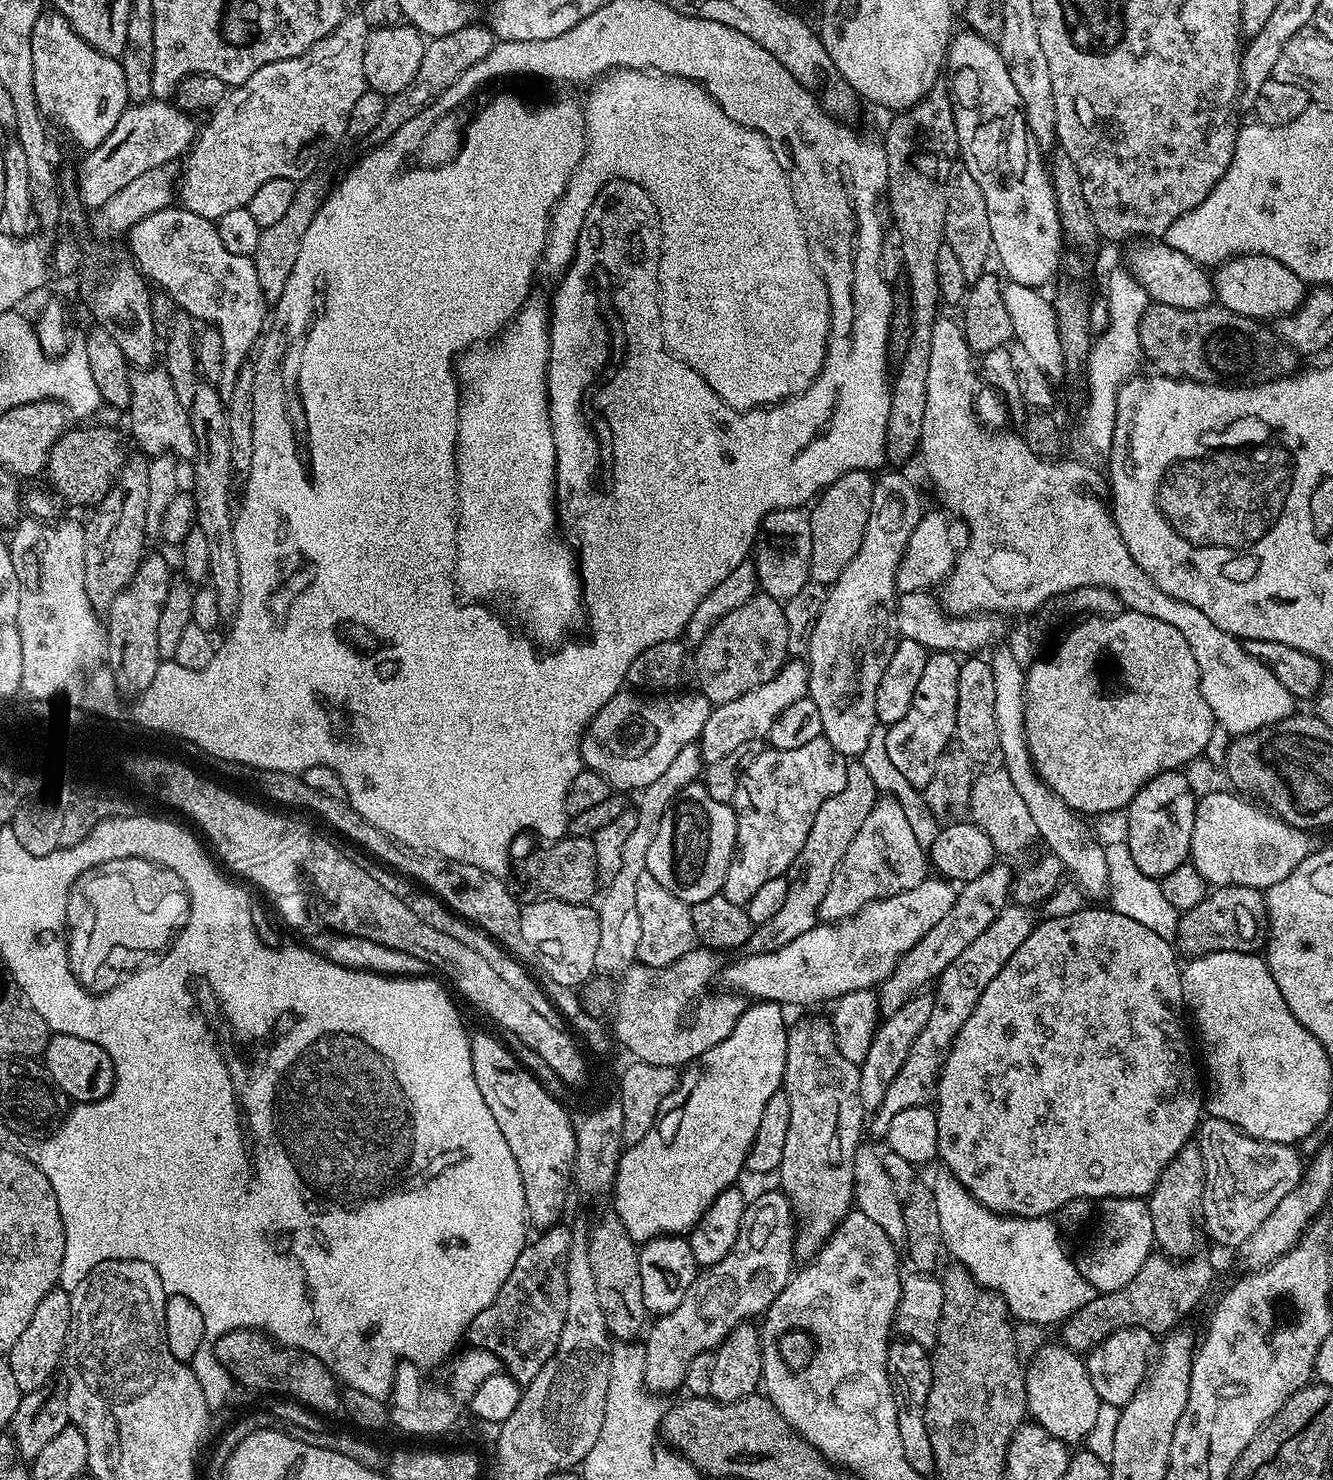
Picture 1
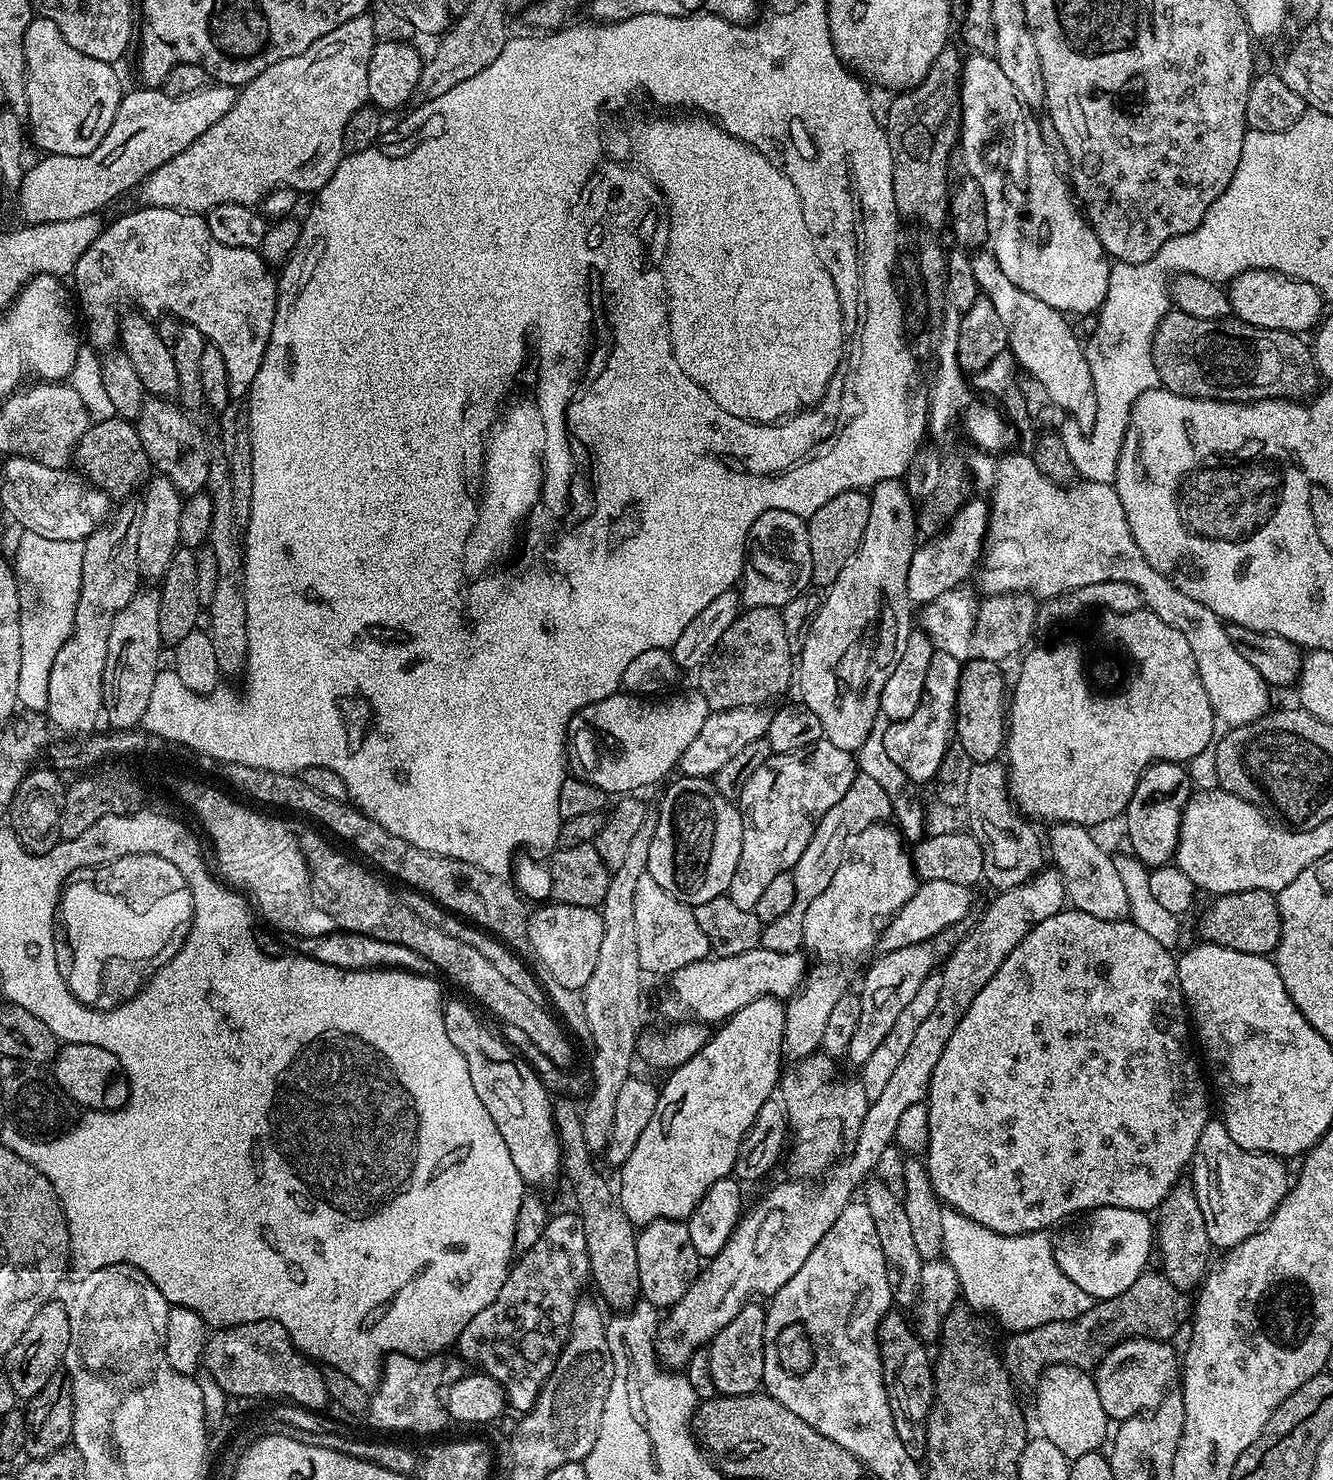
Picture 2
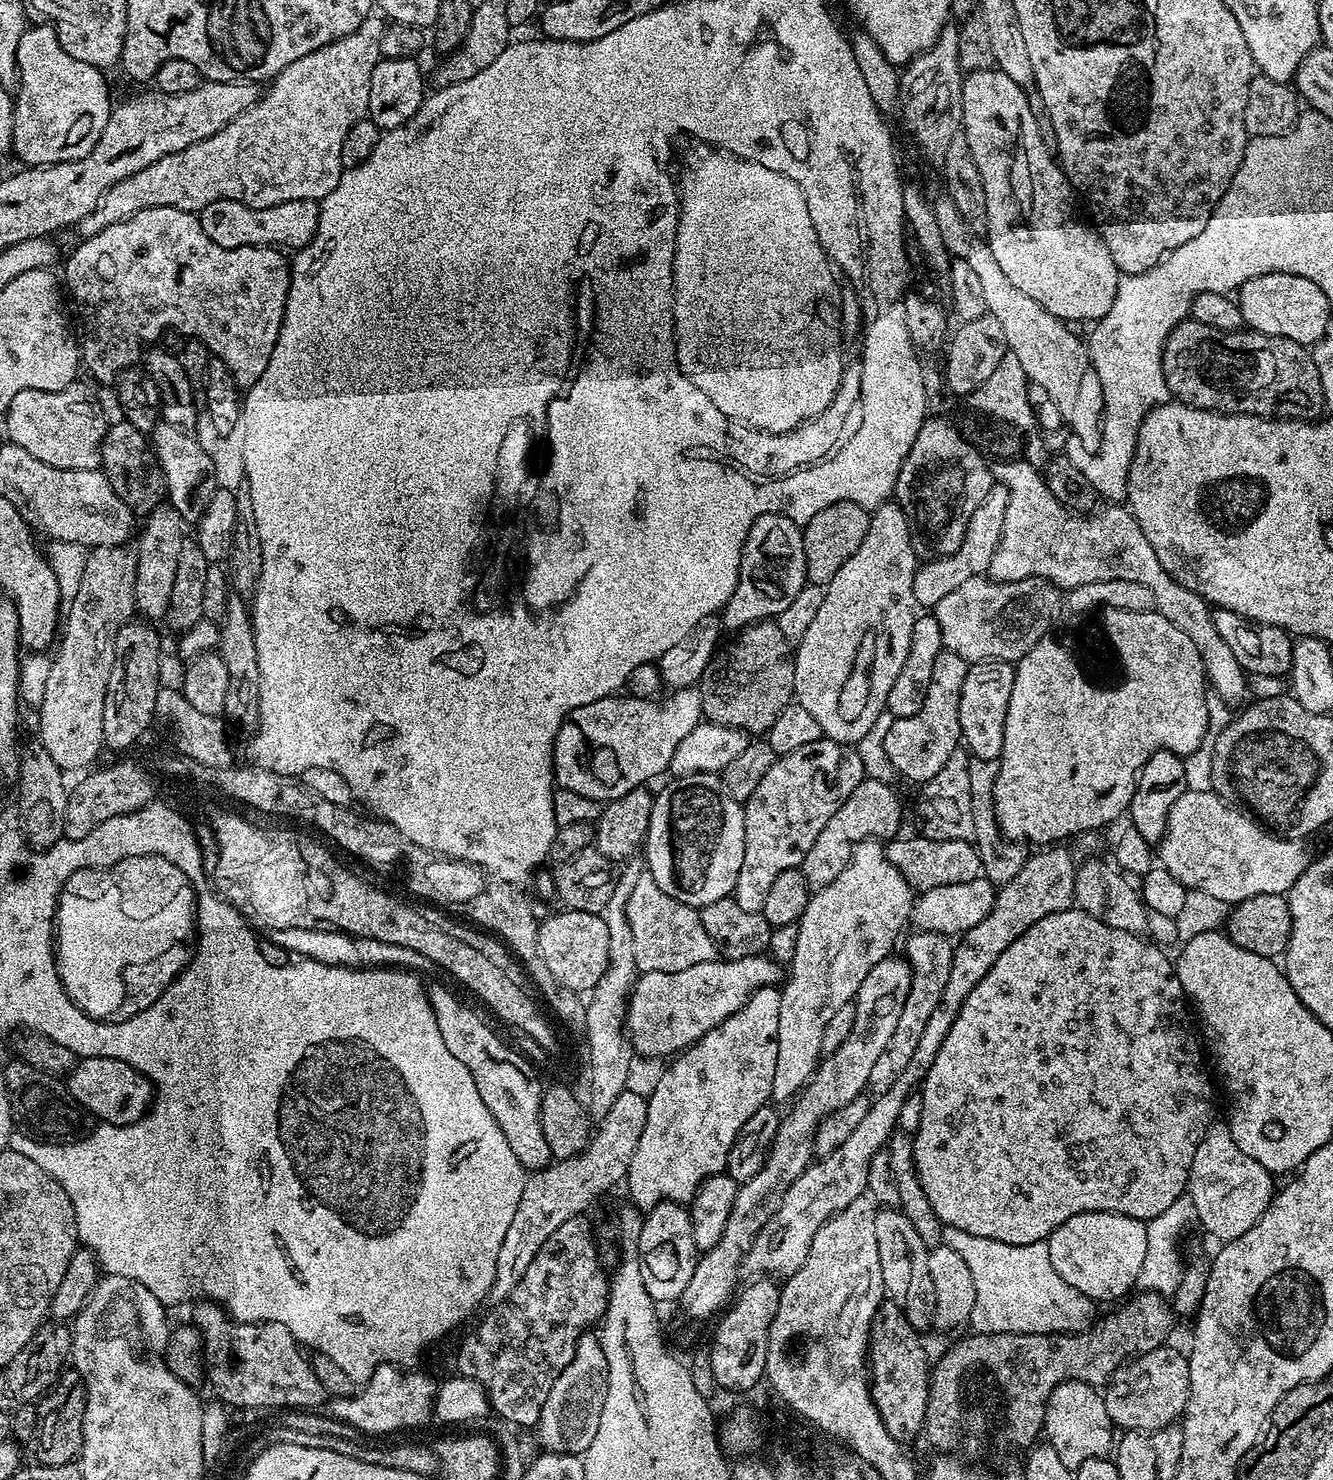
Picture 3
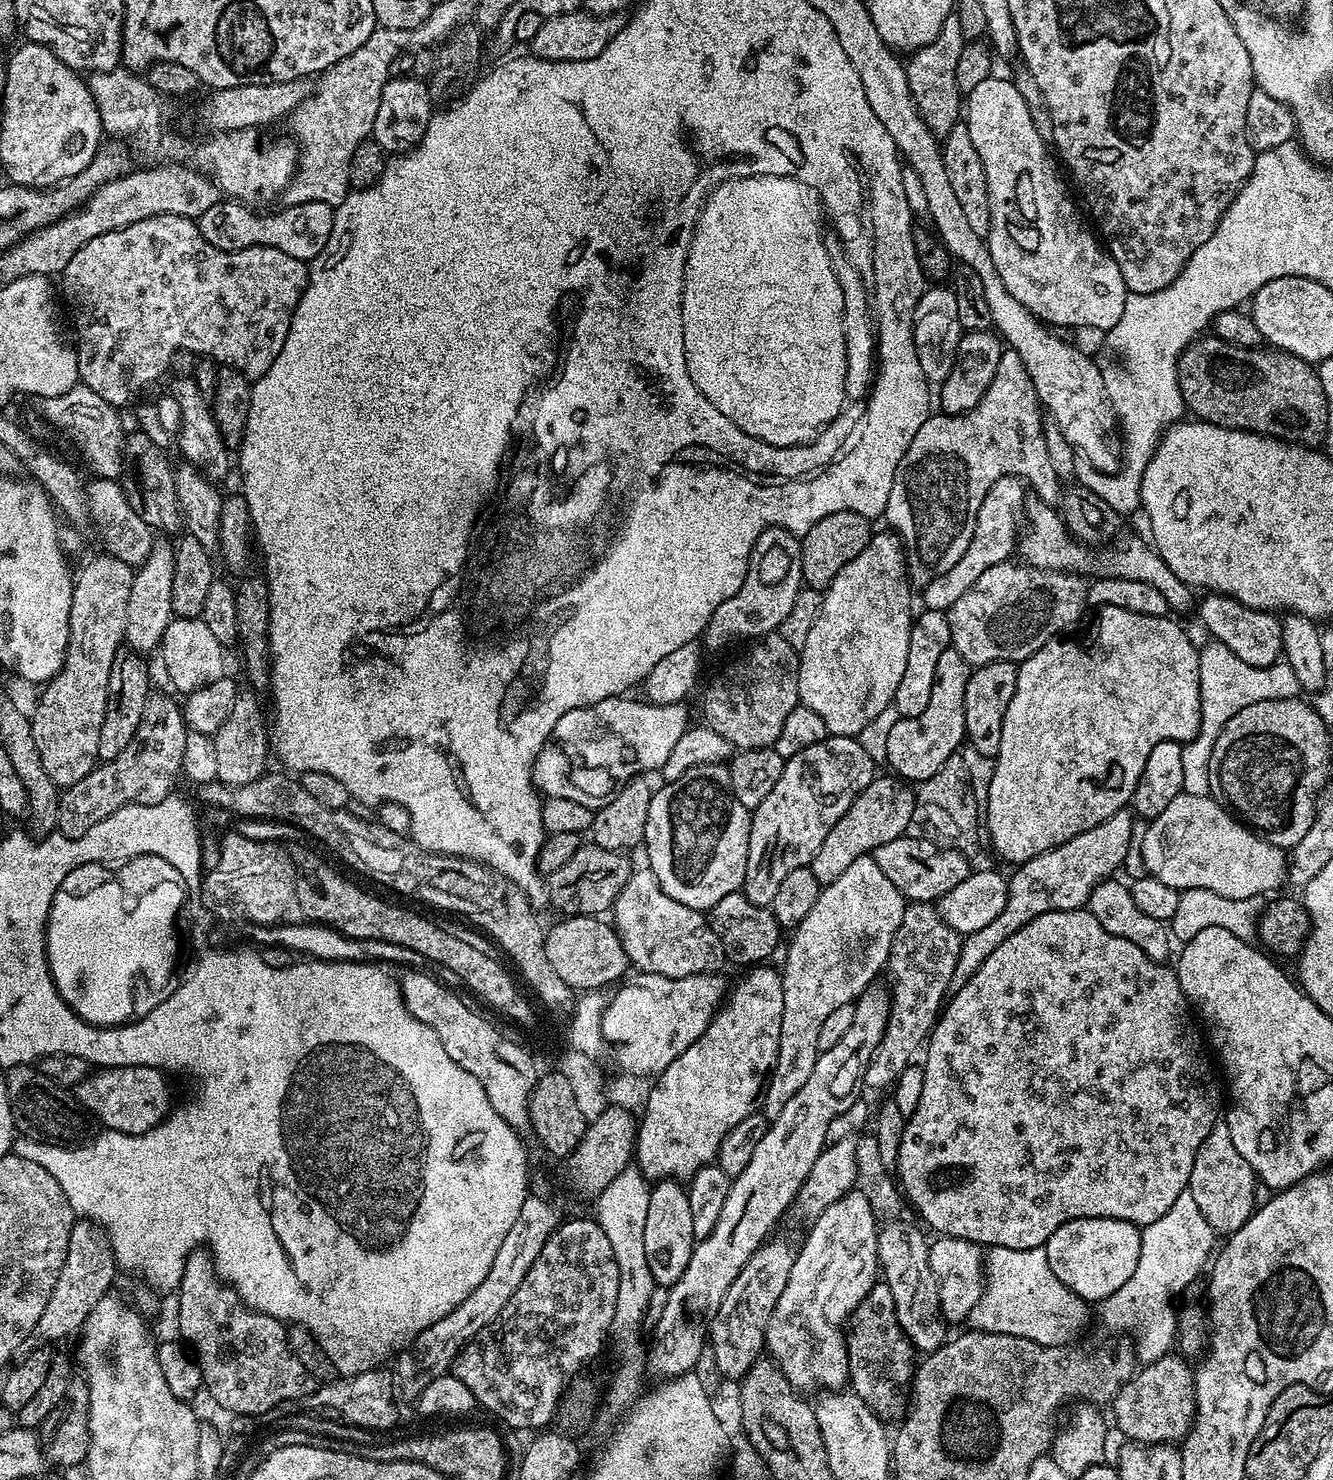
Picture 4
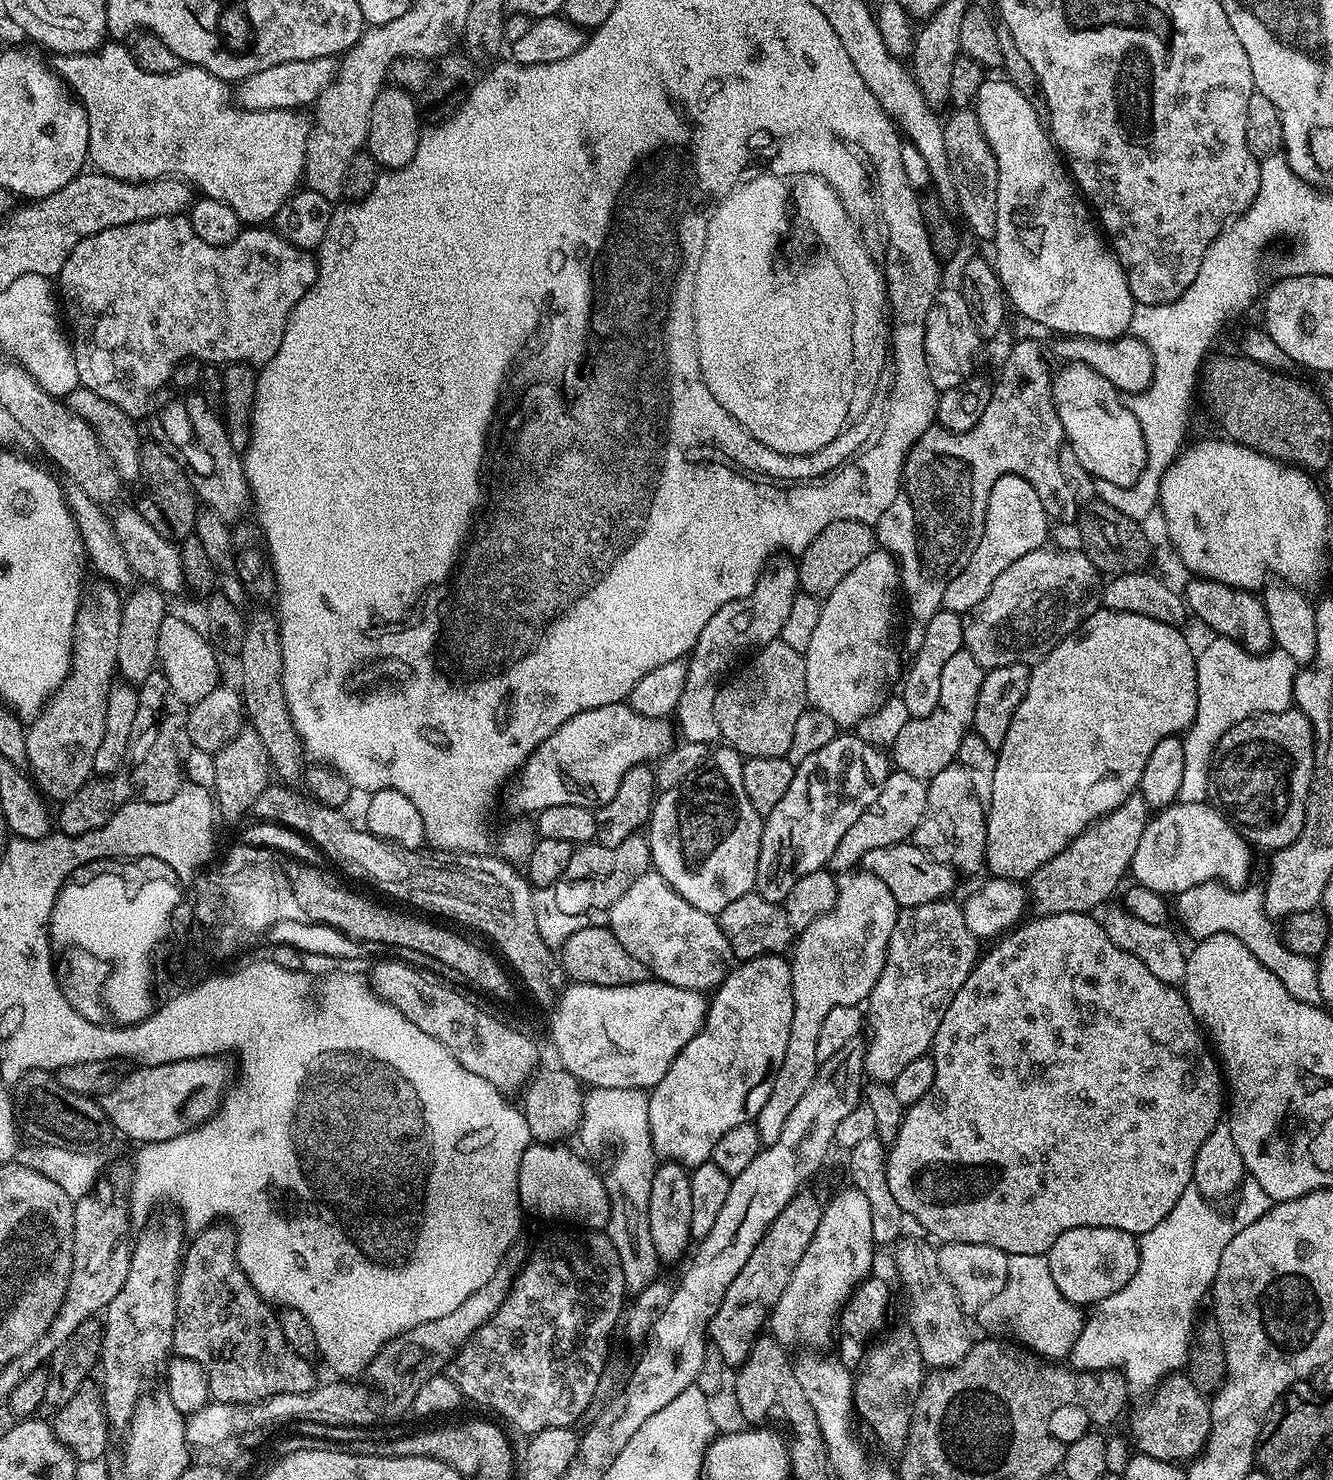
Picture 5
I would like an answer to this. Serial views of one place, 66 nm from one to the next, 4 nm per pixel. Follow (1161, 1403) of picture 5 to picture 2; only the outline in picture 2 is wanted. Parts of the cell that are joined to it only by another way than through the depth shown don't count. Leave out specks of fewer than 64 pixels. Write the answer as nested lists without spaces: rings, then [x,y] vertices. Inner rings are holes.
[[[1135,1336],[1129,1340],[1122,1341],[1118,1346],[1111,1348],[1103,1356],[1094,1369],[1094,1379],[1098,1398],[1102,1402],[1102,1410],[1106,1410],[1109,1421],[1119,1422],[1121,1420],[1135,1420],[1141,1414],[1147,1414],[1153,1408],[1164,1401],[1164,1397],[1169,1395],[1172,1383],[1177,1383],[1182,1372],[1182,1364],[1178,1359],[1178,1352],[1172,1349],[1171,1343],[1162,1340],[1151,1340]]]

